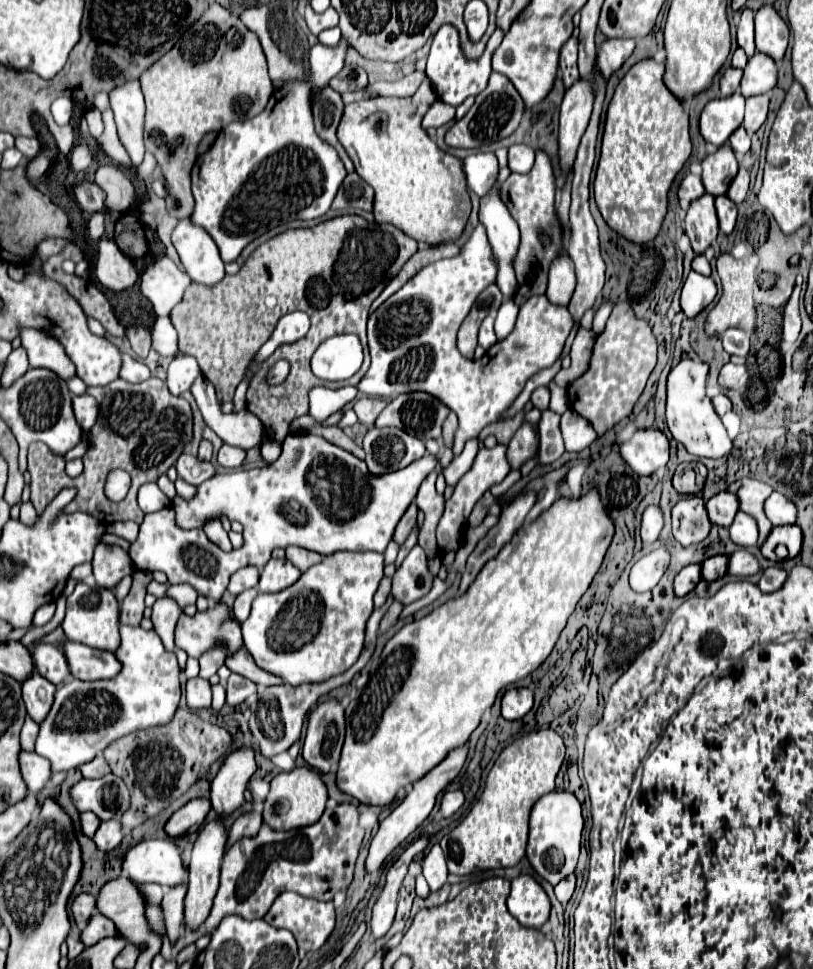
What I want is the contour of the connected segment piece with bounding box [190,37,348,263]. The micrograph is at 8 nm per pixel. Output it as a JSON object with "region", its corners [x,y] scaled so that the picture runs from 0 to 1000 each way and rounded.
{"region":[[[423,38],[413,49],[399,49],[394,44],[386,46],[381,51],[379,84],[352,84],[349,90],[335,98],[332,108],[325,112],[327,115],[325,121],[320,117],[310,123],[283,127],[271,135],[258,156],[244,162],[244,181],[239,181],[236,185],[239,218],[234,222],[234,228],[253,236],[253,240],[266,249],[276,271],[288,269],[308,249],[312,249],[317,243],[327,240],[330,236],[337,236],[344,230],[354,230],[362,226],[371,228],[389,226],[406,216],[406,209],[411,207],[411,201],[416,199],[416,193],[426,183],[426,174],[411,152],[394,146],[394,141],[386,137],[384,115],[381,115],[381,92],[394,92],[403,88],[403,82],[408,82],[421,73],[426,51],[428,44]]]}

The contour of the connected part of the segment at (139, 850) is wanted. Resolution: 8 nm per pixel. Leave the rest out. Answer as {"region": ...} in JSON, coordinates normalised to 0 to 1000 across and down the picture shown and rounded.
{"region":[[[212,866],[175,868],[150,884],[150,901],[165,911],[194,911],[202,917],[221,913],[229,897],[221,889],[221,876]]]}

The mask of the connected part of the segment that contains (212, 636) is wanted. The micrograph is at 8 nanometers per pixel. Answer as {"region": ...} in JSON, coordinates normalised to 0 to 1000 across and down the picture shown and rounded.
{"region":[[[266,622],[251,633],[241,633],[239,637],[221,635],[214,651],[214,664],[219,670],[229,672],[231,678],[246,678],[251,672],[263,668],[268,659],[280,664],[280,674],[288,668],[298,668],[295,645],[280,639],[280,626]]]}

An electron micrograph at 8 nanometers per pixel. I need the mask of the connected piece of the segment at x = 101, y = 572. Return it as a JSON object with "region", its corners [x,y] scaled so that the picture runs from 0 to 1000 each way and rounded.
{"region":[[[128,560],[118,562],[113,585],[116,585],[118,604],[128,606],[128,608],[140,608],[150,595],[155,595],[165,589],[160,575],[155,573],[153,567],[135,564]]]}

